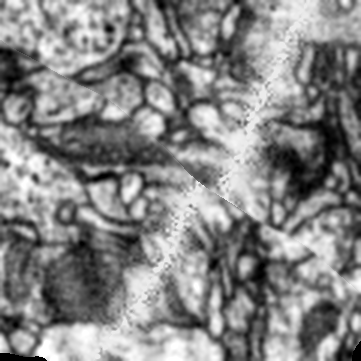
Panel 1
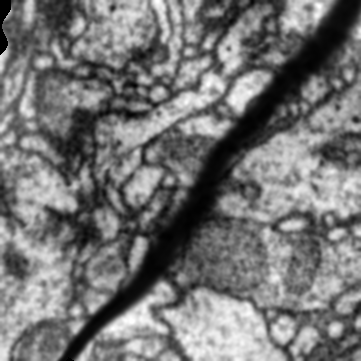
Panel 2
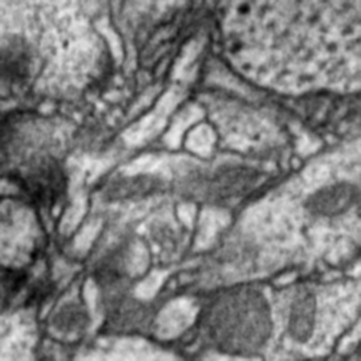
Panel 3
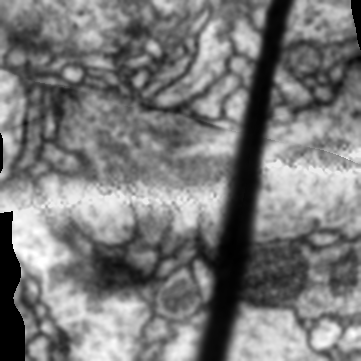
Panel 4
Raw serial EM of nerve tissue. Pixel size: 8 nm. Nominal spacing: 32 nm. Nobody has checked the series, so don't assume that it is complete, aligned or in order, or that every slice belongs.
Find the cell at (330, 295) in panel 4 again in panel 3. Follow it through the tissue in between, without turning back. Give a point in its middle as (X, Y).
(301, 323)

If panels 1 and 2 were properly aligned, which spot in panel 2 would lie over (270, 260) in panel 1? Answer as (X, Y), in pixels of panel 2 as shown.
(81, 215)

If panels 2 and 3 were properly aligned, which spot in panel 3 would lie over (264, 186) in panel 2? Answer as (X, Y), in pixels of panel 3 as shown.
(262, 245)

